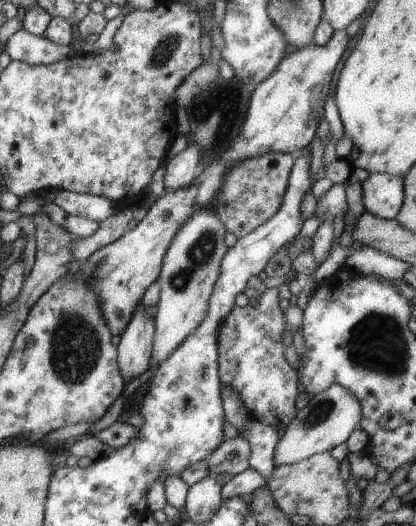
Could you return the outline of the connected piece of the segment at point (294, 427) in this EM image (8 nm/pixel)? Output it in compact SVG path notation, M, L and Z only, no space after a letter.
M330 385L325 391L310 396L308 403L297 411L292 422L285 427L273 452L273 466L292 464L314 453L332 450L347 441L361 418L361 404L357 397L340 385Z

